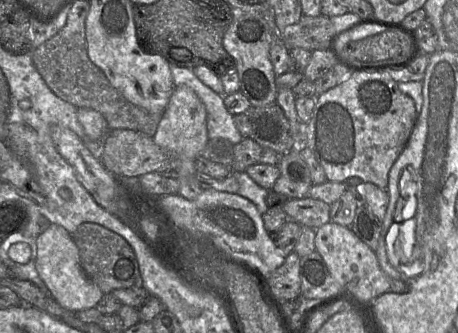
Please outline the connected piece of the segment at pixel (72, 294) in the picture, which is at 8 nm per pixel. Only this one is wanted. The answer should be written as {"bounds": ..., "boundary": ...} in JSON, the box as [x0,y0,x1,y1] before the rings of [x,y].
{"bounds":[36,224,104,312],"boundary":[[[52,224],[36,240],[36,269],[48,287],[50,296],[64,309],[78,312],[96,307],[104,293],[84,273],[79,250],[72,235],[62,226]]]}

